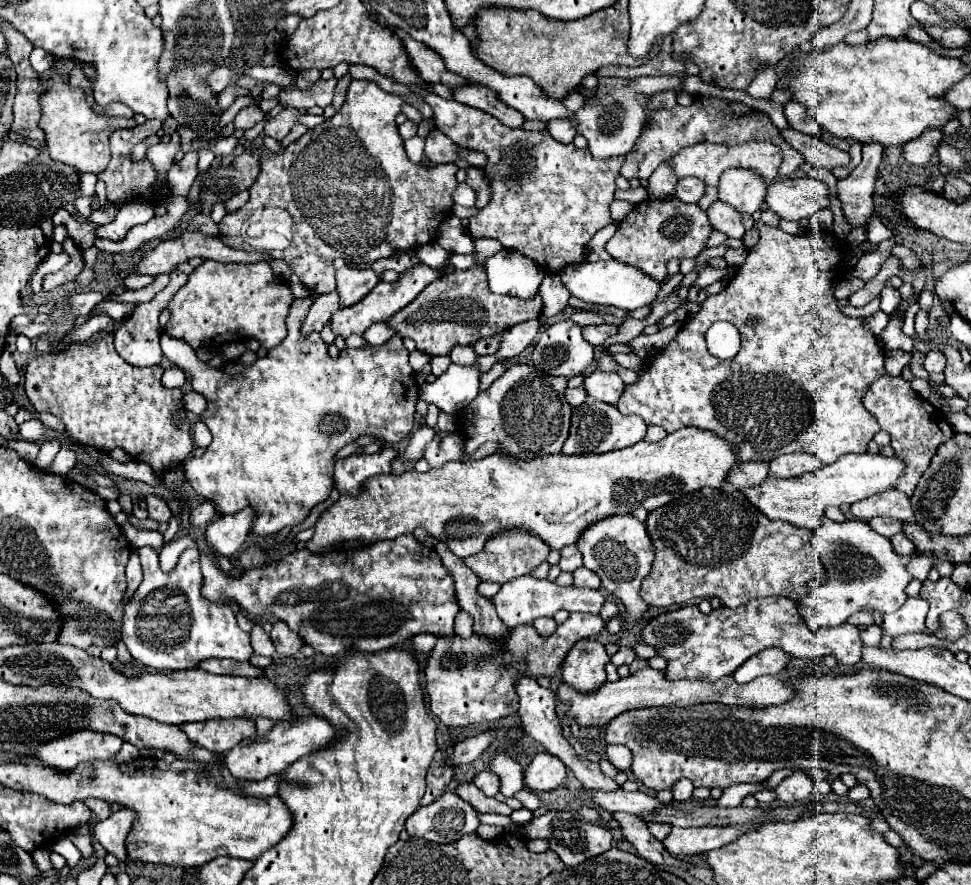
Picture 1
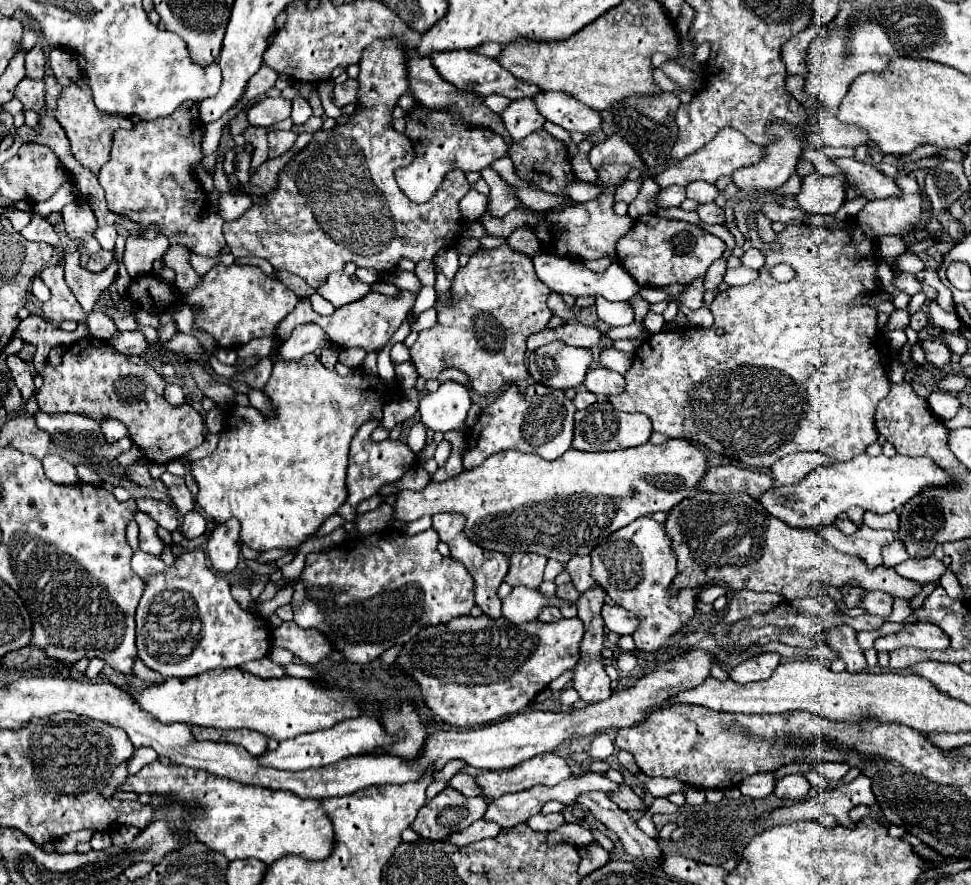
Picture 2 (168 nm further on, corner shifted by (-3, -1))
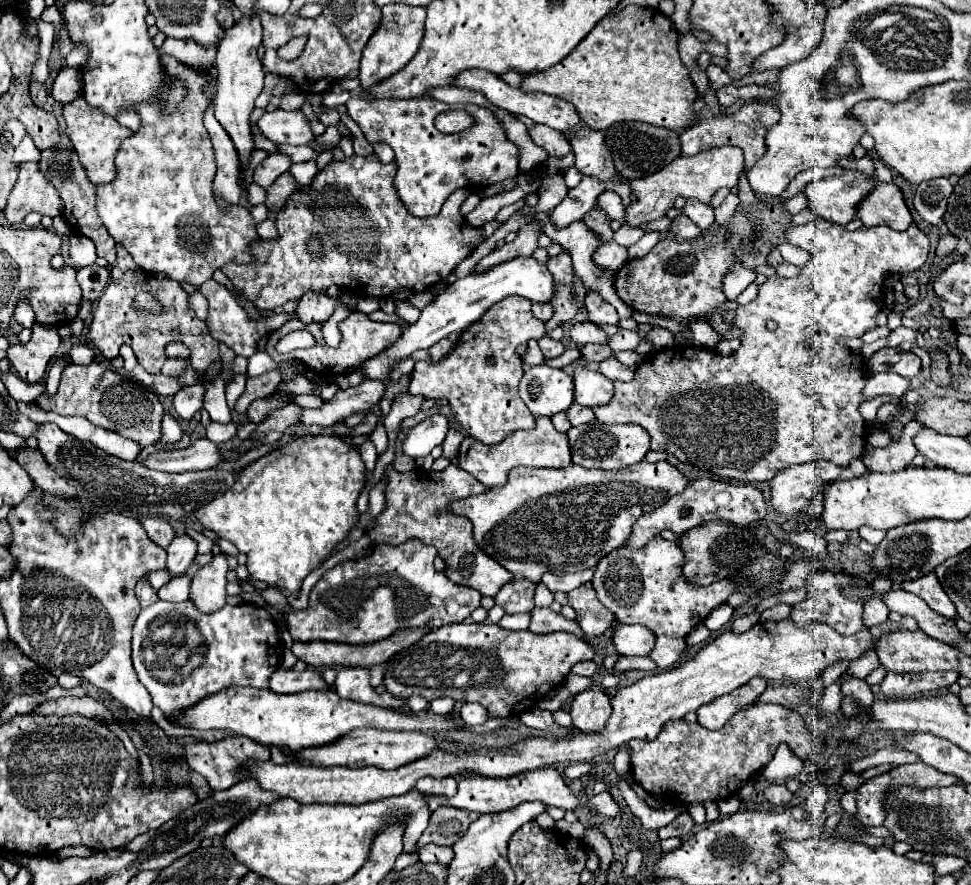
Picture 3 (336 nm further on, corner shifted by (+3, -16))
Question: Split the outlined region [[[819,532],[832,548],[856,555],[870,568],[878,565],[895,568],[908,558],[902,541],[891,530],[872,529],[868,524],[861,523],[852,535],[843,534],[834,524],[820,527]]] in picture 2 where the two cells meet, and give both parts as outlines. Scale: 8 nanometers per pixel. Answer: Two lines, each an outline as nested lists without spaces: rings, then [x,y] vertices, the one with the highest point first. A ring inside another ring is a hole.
[[[862,523],[852,535],[843,534],[834,524],[820,527],[819,532],[832,548],[856,555],[867,562],[870,568],[882,565],[882,550],[896,539],[896,532],[872,529],[868,524]]]
[[[898,538],[893,540],[893,543],[886,545],[882,550],[883,563],[882,567],[886,568],[895,568],[899,563],[903,563],[908,558],[906,549],[902,541],[899,541]]]

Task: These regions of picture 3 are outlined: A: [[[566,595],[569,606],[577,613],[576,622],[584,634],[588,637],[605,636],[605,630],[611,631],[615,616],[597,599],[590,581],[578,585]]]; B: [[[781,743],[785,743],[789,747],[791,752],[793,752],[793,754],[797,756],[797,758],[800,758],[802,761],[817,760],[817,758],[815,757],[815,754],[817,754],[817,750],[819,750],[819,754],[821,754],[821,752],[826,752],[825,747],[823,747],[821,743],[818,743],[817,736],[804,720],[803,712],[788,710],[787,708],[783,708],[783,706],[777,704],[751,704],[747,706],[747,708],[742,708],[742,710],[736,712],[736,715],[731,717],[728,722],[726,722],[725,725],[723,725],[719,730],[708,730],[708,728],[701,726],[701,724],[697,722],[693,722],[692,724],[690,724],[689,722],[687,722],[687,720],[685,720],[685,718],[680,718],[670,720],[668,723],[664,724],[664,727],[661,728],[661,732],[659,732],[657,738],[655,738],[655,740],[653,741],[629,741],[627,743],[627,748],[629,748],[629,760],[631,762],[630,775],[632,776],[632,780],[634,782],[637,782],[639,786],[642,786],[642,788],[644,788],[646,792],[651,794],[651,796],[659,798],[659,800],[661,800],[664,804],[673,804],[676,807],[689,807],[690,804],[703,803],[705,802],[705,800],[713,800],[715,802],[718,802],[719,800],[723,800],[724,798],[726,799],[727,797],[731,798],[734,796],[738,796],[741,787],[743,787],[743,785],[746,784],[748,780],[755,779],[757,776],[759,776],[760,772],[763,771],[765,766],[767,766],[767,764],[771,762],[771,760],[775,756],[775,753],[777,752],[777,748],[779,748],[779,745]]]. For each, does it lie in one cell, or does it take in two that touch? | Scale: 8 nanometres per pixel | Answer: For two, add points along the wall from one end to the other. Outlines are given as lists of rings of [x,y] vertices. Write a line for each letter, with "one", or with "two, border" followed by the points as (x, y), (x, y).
A: one
B: one

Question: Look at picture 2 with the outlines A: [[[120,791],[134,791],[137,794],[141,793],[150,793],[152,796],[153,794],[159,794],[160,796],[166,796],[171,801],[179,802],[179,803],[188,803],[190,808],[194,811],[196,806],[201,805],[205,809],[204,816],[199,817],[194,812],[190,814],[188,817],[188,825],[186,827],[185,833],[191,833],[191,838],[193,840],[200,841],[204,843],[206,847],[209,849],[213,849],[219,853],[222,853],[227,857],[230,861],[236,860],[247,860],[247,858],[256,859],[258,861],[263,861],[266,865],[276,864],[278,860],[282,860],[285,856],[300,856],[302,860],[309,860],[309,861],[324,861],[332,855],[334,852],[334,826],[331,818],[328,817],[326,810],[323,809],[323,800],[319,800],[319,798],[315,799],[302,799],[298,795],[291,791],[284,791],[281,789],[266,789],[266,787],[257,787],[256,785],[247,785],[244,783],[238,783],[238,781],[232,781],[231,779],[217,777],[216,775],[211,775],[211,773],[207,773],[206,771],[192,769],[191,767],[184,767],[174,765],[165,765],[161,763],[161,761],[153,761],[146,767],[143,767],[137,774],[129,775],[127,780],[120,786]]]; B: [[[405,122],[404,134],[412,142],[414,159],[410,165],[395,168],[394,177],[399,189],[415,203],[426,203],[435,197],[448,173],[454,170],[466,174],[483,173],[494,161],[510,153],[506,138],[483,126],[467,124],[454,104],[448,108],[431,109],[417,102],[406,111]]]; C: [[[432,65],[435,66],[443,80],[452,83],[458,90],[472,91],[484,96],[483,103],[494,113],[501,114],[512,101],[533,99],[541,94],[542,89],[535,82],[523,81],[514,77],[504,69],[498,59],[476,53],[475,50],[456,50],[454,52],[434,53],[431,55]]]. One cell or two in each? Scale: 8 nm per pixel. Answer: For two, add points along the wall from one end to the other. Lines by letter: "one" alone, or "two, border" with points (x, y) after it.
A: one
B: one
C: two, border (484, 97), (496, 92), (512, 100)

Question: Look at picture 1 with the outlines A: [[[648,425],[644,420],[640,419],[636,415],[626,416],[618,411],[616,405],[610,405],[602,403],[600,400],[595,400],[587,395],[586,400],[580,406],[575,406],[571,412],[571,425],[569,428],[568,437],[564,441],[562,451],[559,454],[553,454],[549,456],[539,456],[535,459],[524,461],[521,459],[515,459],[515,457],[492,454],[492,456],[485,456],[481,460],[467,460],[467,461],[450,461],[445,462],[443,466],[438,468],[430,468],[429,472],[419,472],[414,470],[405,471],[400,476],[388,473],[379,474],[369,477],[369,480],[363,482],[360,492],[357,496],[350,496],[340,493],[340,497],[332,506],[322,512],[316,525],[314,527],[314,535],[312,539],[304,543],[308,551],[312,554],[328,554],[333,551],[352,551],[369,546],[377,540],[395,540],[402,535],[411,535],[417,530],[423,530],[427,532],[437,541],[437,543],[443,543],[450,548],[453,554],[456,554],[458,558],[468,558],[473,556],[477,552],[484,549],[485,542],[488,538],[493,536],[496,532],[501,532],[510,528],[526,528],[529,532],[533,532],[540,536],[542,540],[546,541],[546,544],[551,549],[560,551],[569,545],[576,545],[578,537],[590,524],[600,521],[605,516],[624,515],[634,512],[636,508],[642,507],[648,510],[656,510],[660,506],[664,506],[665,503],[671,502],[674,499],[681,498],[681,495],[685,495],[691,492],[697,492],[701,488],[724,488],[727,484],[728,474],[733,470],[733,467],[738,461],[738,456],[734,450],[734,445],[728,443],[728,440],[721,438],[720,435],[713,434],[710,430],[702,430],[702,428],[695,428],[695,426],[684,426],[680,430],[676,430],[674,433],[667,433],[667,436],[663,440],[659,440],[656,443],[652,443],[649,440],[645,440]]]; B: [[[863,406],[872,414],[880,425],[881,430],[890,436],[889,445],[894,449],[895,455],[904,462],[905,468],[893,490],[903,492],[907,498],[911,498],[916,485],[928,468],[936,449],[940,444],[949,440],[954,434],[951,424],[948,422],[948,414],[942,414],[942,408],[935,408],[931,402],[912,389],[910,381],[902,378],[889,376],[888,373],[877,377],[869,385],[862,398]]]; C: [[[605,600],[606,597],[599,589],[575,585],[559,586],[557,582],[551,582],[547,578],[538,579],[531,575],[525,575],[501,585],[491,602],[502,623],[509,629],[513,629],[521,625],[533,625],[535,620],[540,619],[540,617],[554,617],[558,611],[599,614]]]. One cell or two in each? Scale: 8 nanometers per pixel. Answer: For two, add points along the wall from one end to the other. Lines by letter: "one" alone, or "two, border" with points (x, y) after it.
A: two, border (644, 439), (621, 449), (603, 453), (561, 453)
B: one
C: one

